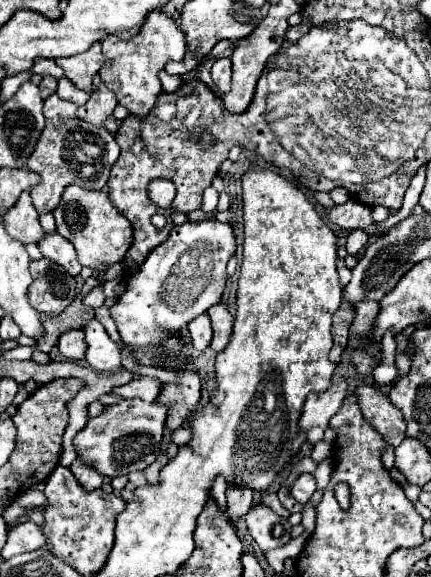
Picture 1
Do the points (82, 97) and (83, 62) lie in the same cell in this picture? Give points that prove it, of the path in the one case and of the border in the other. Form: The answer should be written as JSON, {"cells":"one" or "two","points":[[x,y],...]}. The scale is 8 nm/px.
{"cells":"two","points":[[63,76],[70,79],[78,89],[82,89],[82,91],[86,91],[89,94]]}

